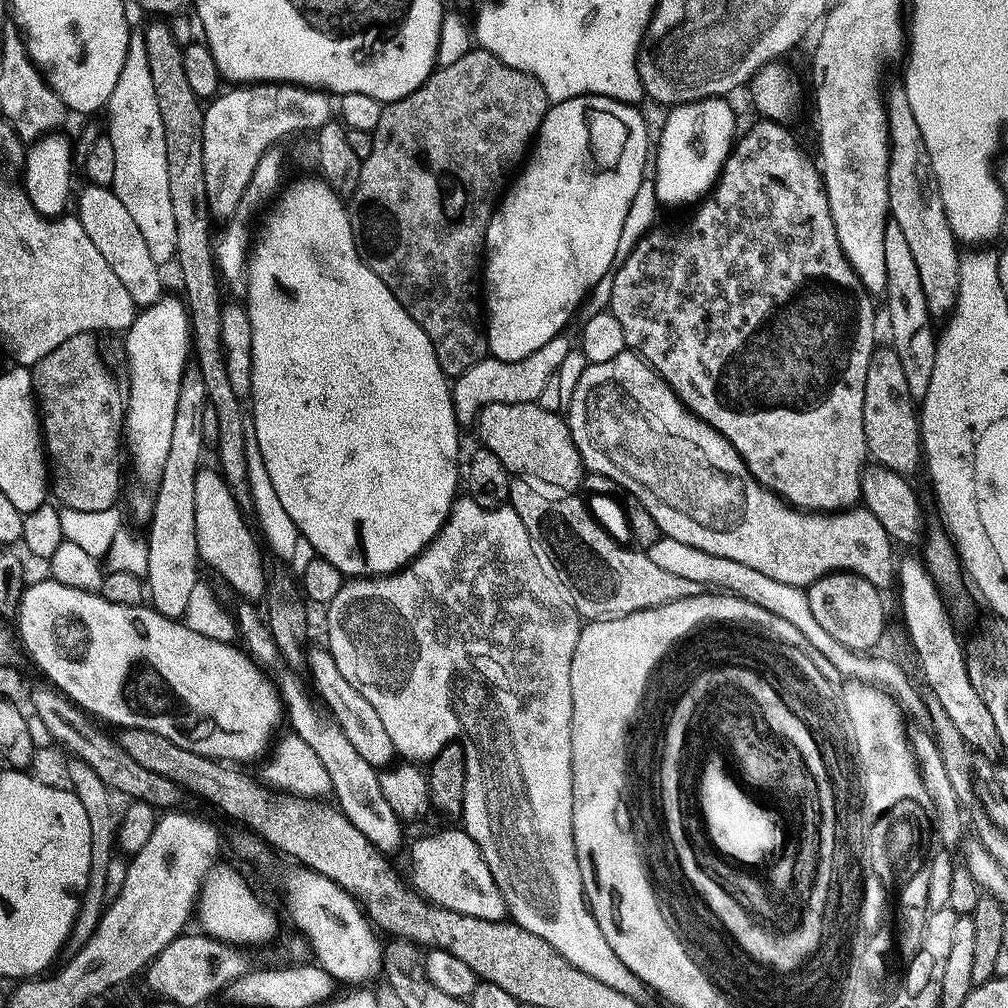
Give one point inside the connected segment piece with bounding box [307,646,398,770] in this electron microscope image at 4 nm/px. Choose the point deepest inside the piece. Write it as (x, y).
(360, 722)

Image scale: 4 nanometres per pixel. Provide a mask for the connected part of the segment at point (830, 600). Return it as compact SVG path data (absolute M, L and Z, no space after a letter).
M837 572L826 578L822 578L818 583L807 589L810 597L810 610L814 614L814 619L822 625L822 630L834 638L842 646L846 646L857 654L868 654L884 640L884 600L881 589L873 584L865 584L861 576L854 576L847 572Z

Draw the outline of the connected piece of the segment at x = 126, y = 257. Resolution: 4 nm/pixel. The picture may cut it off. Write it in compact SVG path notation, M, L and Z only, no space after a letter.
M88 186L85 189L80 196L78 219L82 222L86 234L90 234L90 242L94 242L94 246L98 246L99 252L102 253L102 258L110 262L110 270L118 274L122 286L130 290L130 298L134 298L137 306L145 309L152 304L157 304L166 292L164 280L160 277L162 268L151 257L150 246L146 246L146 238L142 238L142 230L138 230L130 210L122 206L122 202L112 188Z

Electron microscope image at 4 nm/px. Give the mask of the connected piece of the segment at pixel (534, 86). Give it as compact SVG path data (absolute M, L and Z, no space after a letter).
M473 50L453 65L446 65L433 72L432 77L414 94L383 109L381 121L373 135L373 153L370 154L370 158L363 161L358 190L350 197L350 203L347 205L348 217L352 223L360 256L364 260L364 265L374 274L378 274L378 278L382 278L382 282L391 290L394 298L398 298L406 314L410 314L410 318L414 318L414 322L418 322L418 326L426 330L434 346L438 366L442 366L445 376L449 378L458 378L466 374L466 370L478 366L478 362L482 362L489 355L488 337L485 325L482 323L482 265L486 260L488 227L492 224L492 217L496 215L496 209L509 187L508 172L515 173L525 163L534 141L539 137L540 127L548 116L549 107L550 101L546 90L535 78L506 66L494 54Z

